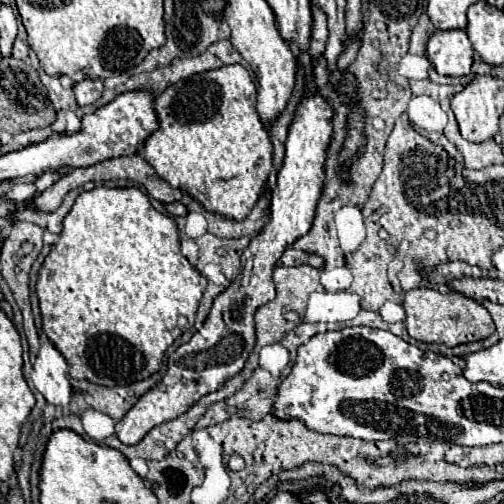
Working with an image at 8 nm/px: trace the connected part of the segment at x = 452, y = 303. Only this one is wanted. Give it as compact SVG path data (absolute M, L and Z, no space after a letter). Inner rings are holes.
M410 289L404 295L404 311L406 311L406 329L412 339L424 343L444 343L446 347L456 347L462 343L472 343L486 339L496 331L490 313L476 303L474 299L462 297L458 293L440 293L436 289Z

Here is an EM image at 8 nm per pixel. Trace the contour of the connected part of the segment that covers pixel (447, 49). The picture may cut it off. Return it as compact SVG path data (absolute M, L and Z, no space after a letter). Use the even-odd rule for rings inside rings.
M436 31L428 41L428 61L440 75L470 75L474 49L466 31Z

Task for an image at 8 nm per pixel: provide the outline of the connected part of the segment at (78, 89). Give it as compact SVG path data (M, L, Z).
M84 79L74 85L74 95L76 95L78 105L92 105L96 99L100 99L102 91L104 91L104 85L92 79Z

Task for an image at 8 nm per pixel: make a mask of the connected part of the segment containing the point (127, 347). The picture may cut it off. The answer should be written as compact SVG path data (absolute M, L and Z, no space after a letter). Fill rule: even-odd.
M104 185L94 187L92 191L84 191L76 197L70 213L64 217L62 221L62 233L60 233L60 241L52 247L50 255L44 259L42 267L40 267L40 275L38 275L38 283L36 283L36 293L40 299L40 311L42 311L42 331L46 333L46 337L54 343L54 347L64 355L64 359L68 361L70 367L70 377L72 379L86 379L90 383L96 385L104 385L104 387L116 387L116 385L130 385L142 379L148 379L152 373L156 373L162 367L162 357L166 353L166 349L182 335L186 333L196 319L196 309L200 305L202 293L206 289L208 281L206 277L188 263L188 259L180 253L180 237L178 237L178 227L176 221L168 215L158 213L152 205L150 199L138 191L138 189L108 189ZM186 317L188 323L184 327L178 327L178 319Z

